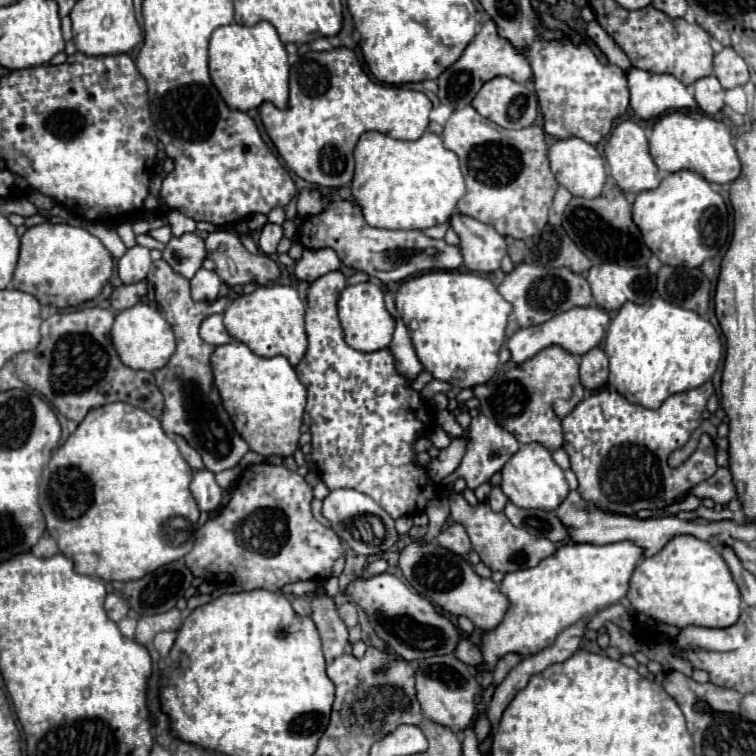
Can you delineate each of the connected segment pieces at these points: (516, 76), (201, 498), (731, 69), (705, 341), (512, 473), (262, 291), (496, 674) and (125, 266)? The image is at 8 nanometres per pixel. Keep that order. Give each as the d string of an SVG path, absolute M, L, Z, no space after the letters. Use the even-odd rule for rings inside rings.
M490 19L482 25L480 33L474 37L474 41L466 47L466 51L462 53L462 57L450 65L440 77L438 77L438 97L444 105L452 107L452 109L462 109L466 105L470 105L470 101L474 99L474 95L480 91L480 87L498 77L498 75L506 75L518 83L528 83L534 81L532 75L532 67L530 67L530 59L528 55L514 47L506 37L500 37L496 23Z
M206 469L194 473L194 481L190 485L190 491L192 491L200 511L204 511L204 513L216 511L222 501L222 489L216 485L214 473L210 473Z
M724 47L720 53L716 53L714 75L718 77L724 89L734 89L738 85L744 85L750 79L746 61L732 47Z
M654 297L654 299L650 299L650 303L644 303L644 305L624 303L622 309L616 313L616 317L610 323L604 351L610 359L608 383L630 403L638 403L648 409L658 409L670 395L700 387L702 383L710 381L710 377L714 375L718 361L722 357L720 337L706 319L702 319L694 311L674 307L672 303L666 303L660 297Z
M540 443L522 445L518 453L514 453L506 467L502 469L502 483L500 483L504 495L522 509L542 509L542 511L556 511L558 505L568 495L568 483L564 479L564 471L554 463L550 451L542 447Z
M268 283L248 295L238 295L224 311L224 325L230 337L248 345L258 357L284 355L292 365L298 365L306 353L308 343L304 331L304 305L294 287Z
M506 655L506 657L502 657L502 659L497 663L493 672L492 685L497 687L504 680L507 673L521 660L522 657L520 657L520 655Z
M132 247L126 251L122 259L118 259L118 273L124 283L138 283L142 281L150 271L150 251L146 247Z

